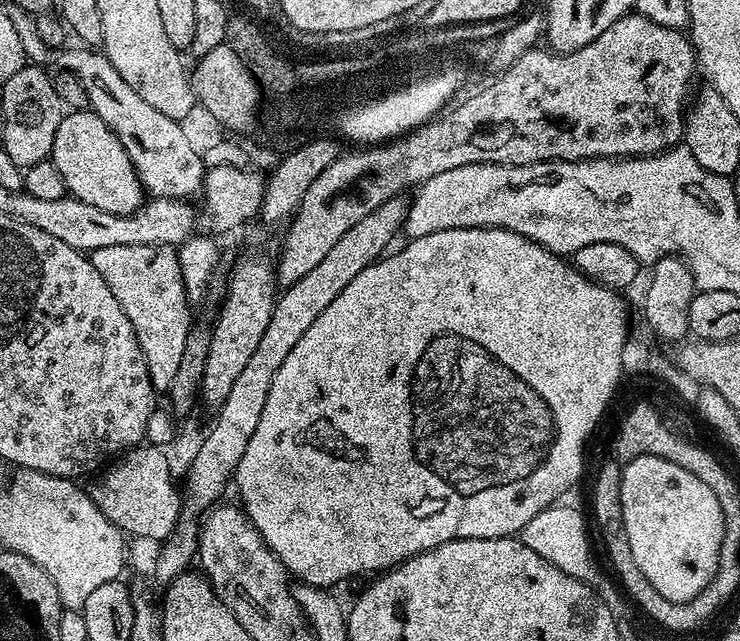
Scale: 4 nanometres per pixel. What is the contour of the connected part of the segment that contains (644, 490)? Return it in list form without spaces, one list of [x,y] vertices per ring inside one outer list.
[[[637,456],[621,467],[620,477],[624,480],[624,514],[635,562],[663,598],[689,603],[718,570],[722,507],[710,486],[666,458]]]

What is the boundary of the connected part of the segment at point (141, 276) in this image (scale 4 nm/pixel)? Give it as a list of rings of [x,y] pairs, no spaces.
[[[143,244],[142,246],[102,246],[102,250],[90,253],[94,270],[106,278],[106,286],[118,298],[118,306],[130,318],[130,326],[134,326],[134,334],[138,338],[138,346],[142,346],[142,354],[146,358],[146,370],[150,374],[150,382],[157,393],[167,393],[168,387],[178,374],[178,365],[182,362],[182,353],[186,350],[186,338],[194,331],[192,310],[186,294],[186,286],[180,269],[180,258],[175,247],[167,244]]]

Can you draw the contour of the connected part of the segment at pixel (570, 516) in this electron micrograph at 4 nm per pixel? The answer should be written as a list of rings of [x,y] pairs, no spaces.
[[[555,503],[552,507],[544,508],[538,514],[534,514],[534,518],[526,522],[526,526],[518,533],[518,536],[526,546],[530,546],[530,550],[534,550],[534,554],[558,566],[558,570],[590,585],[597,593],[605,594],[604,592],[611,590],[612,584],[600,573],[600,568],[596,565],[595,558],[592,557],[592,544],[588,541],[589,521],[586,516],[586,521],[584,521],[584,516],[585,513],[581,510]]]

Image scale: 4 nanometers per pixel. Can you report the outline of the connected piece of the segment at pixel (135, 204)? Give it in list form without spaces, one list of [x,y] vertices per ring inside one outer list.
[[[72,110],[58,122],[58,132],[54,134],[54,146],[50,157],[52,165],[62,174],[62,182],[67,195],[98,206],[109,214],[137,212],[145,203],[146,193],[134,166],[130,154],[118,142],[118,138],[91,110]]]

